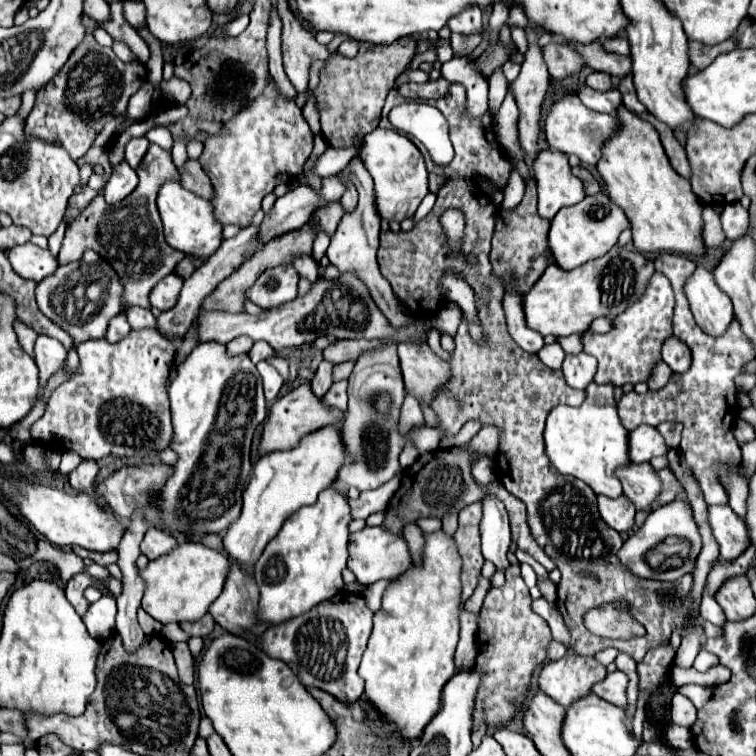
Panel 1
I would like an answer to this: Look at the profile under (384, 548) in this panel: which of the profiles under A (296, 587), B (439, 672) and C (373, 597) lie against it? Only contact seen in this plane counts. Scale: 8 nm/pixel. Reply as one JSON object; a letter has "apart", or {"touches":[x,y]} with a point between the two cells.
{"A":{"touches":[347,549]},"B":{"touches":[402,573]},"C":{"touches":[377,581]}}

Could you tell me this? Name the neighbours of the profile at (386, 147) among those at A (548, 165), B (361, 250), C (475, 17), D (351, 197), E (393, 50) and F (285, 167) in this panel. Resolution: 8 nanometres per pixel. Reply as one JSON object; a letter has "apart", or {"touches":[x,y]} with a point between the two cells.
{"A":"apart","B":{"touches":[373,183]},"C":"apart","D":"apart","E":{"touches":[368,131]},"F":"apart"}

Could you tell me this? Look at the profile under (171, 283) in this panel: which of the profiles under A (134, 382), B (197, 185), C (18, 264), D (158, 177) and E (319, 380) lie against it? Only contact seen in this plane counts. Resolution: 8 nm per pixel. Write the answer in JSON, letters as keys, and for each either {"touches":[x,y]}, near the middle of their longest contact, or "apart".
{"A":"apart","B":"apart","C":"apart","D":{"touches":[154,287]},"E":"apart"}

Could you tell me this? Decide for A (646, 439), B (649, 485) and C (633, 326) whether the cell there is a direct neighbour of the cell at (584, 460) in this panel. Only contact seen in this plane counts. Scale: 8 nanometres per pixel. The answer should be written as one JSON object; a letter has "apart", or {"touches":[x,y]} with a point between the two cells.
{"A":{"touches":[628,447]},"B":{"touches":[619,478]},"C":{"touches":[604,383]}}

